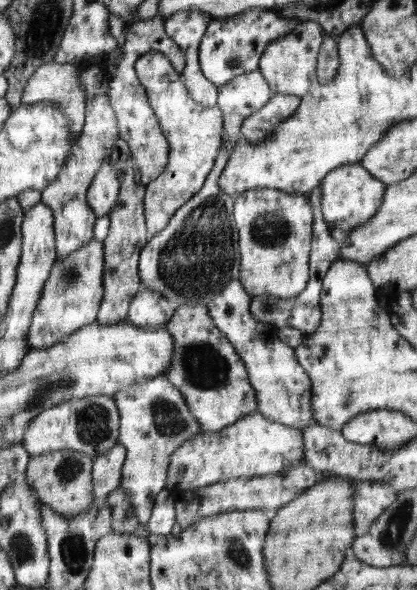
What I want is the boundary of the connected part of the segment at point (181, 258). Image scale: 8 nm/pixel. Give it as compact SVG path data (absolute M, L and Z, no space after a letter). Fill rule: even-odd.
M221 148L201 189L182 204L165 228L152 234L138 254L138 275L147 289L162 294L174 306L206 306L229 281L237 280L240 256L231 198L219 190L217 179L229 152Z

